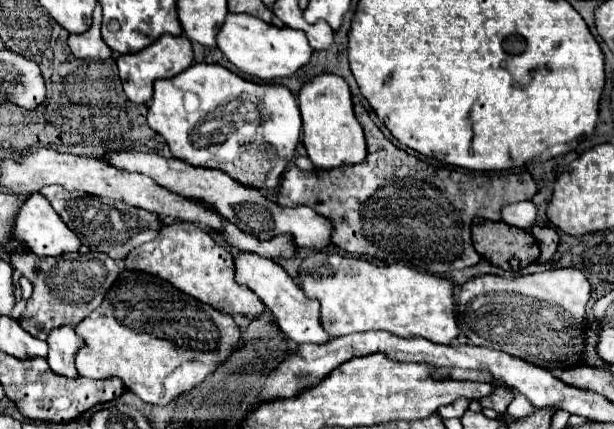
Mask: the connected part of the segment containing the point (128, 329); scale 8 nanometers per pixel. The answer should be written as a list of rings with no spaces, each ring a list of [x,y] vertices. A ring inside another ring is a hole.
[[[124,270],[104,302],[90,312],[76,328],[76,334],[84,340],[84,346],[76,354],[76,370],[86,378],[110,378],[118,376],[128,390],[140,400],[156,406],[166,406],[178,394],[184,394],[204,382],[204,378],[222,364],[232,350],[240,344],[240,330],[232,316],[218,312],[216,308],[198,302],[196,298],[176,290],[168,282],[144,274]]]

